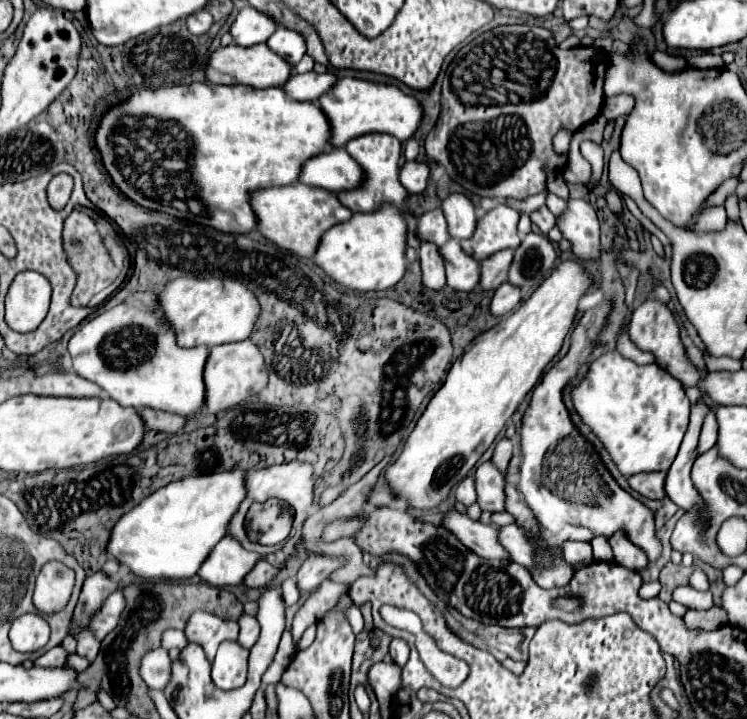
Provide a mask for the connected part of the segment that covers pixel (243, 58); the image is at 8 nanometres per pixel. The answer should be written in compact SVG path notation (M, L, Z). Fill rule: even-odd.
M267 44L257 46L225 46L211 54L207 64L207 78L213 84L247 84L253 88L269 88L269 86L283 86L293 72L293 66L287 60L281 60L273 50L269 50Z

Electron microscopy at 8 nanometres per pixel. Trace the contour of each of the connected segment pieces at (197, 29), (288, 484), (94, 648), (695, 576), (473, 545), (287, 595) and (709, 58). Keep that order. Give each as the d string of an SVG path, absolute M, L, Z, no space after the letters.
M201 10L201 12L195 12L193 16L189 16L185 22L187 22L187 30L191 34L201 36L201 34L205 34L211 28L213 18L211 18L211 14L207 10Z
M285 462L281 466L269 466L269 468L261 468L261 470L249 472L247 474L247 498L241 504L237 516L233 518L233 524L229 528L229 534L235 536L245 548L249 548L251 551L261 552L261 556L263 557L279 550L281 546L264 546L247 539L245 528L243 528L243 520L245 520L245 514L247 514L249 506L253 502L265 502L271 496L285 500L295 510L295 522L293 522L293 532L291 532L291 534L295 534L303 526L303 522L307 518L307 512L313 506L313 490L315 490L315 472L313 472L313 466L309 462Z
M79 630L77 632L77 654L87 658L89 662L93 662L99 654L99 640L95 636L91 636L91 632L85 632L85 630Z
M695 568L695 572L689 576L689 586L695 590L709 590L707 574L701 568Z
M451 514L443 520L445 528L449 528L469 550L479 554L481 558L495 558L495 560L511 560L507 550L499 542L499 528L493 524L475 522L465 514Z
M289 578L289 580L283 582L281 592L283 592L283 602L285 602L285 606L293 606L293 604L299 600L299 596L301 596L301 592L297 590L297 584L295 584L293 578Z
M711 53L687 56L687 64L693 68L723 68L723 58Z

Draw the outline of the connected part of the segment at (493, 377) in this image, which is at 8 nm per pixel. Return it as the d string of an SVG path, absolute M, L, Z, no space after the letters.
M561 262L529 300L465 348L465 354L453 362L443 386L417 420L399 458L385 470L385 482L397 498L421 510L435 508L449 498L453 486L491 448L517 406L541 380L545 366L561 350L577 302L589 284L591 278L579 262Z

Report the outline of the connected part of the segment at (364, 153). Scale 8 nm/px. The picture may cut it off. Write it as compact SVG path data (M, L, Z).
M371 132L371 134L363 134L357 136L353 140L347 142L347 152L369 172L369 184L365 184L365 188L361 188L361 192L343 192L341 202L349 208L353 208L353 212L371 212L373 208L379 208L381 202L391 202L401 206L407 190L401 186L399 182L399 158L401 158L401 142L391 136L391 134L379 134L379 132Z

